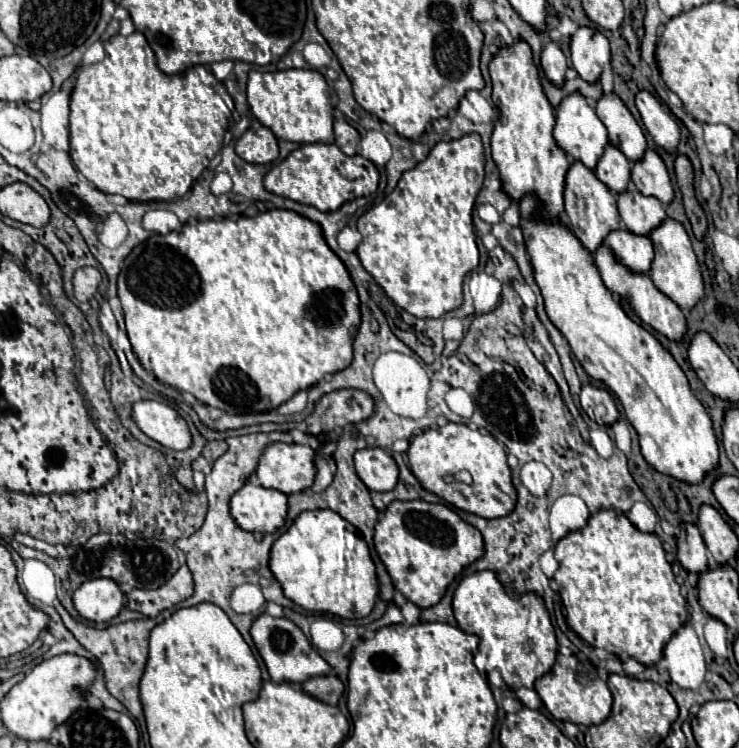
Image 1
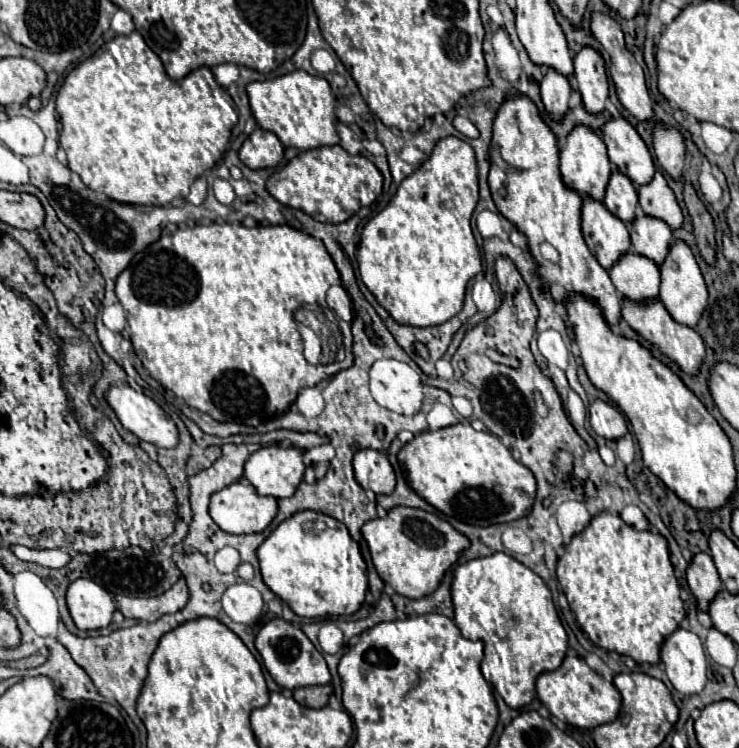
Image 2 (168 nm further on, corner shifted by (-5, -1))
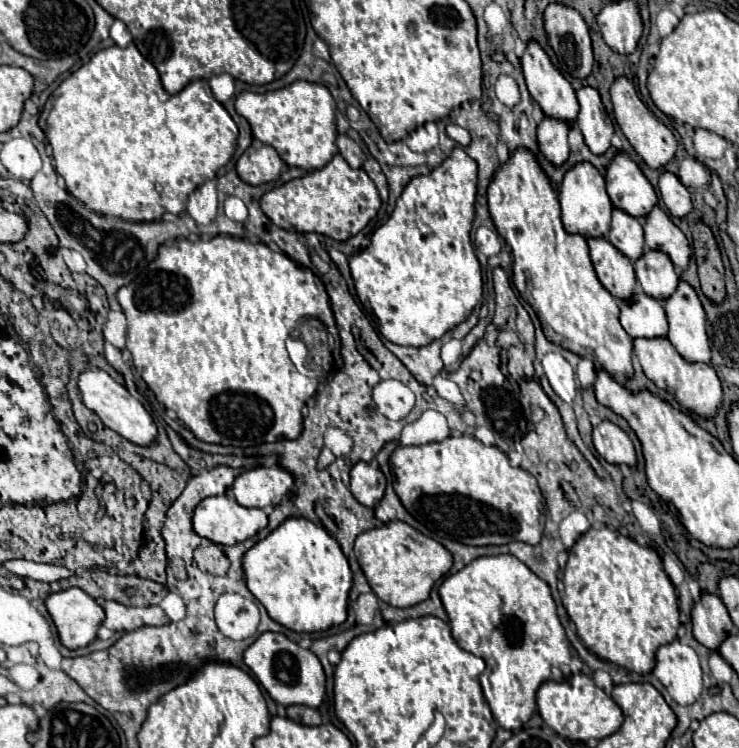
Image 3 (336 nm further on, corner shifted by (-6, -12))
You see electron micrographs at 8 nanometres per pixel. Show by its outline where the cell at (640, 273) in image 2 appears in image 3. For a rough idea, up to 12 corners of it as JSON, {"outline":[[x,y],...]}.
{"outline":[[634,294],[620,302],[630,338],[666,338],[658,300]]}

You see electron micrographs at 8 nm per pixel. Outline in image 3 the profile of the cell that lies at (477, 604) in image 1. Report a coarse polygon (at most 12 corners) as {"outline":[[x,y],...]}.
{"outline":[[512,554],[438,588],[496,724],[570,676],[550,588]]}

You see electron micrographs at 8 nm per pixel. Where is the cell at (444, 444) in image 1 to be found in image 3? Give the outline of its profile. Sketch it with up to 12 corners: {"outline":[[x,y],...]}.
{"outline":[[474,436],[390,454],[402,506],[470,546],[540,542],[536,478]]}

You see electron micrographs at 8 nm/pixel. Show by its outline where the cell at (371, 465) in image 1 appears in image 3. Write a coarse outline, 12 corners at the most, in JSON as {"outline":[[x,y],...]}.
{"outline":[[368,462],[352,466],[350,488],[362,506],[374,510],[386,478]]}

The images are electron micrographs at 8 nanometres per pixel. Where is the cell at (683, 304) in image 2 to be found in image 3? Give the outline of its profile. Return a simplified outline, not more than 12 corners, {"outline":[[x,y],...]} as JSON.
{"outline":[[688,282],[664,302],[668,340],[690,364],[710,364],[704,308]]}

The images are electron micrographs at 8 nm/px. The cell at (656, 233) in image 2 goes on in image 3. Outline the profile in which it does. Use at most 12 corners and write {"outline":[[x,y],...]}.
{"outline":[[646,250],[634,262],[644,294],[668,300],[678,286],[670,258]]}

